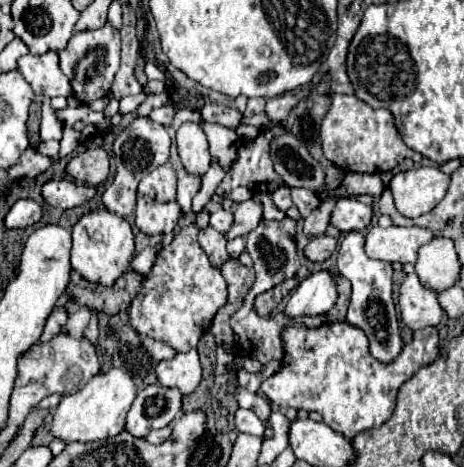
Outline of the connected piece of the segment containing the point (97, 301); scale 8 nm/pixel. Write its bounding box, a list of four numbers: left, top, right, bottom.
[68,270,142,314]

